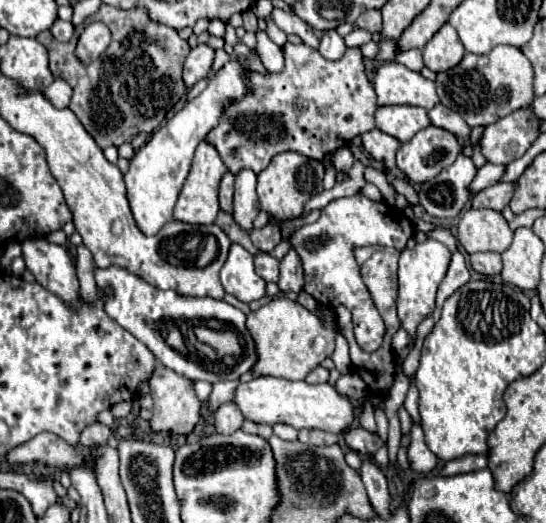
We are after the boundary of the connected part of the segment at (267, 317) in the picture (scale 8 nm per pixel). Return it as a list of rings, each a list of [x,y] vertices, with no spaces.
[[[286,297],[272,299],[270,303],[252,311],[248,315],[246,327],[250,329],[258,349],[258,365],[254,365],[256,375],[272,375],[300,381],[306,379],[306,375],[334,351],[336,329],[328,329],[312,311],[302,307],[298,301],[290,301]]]

